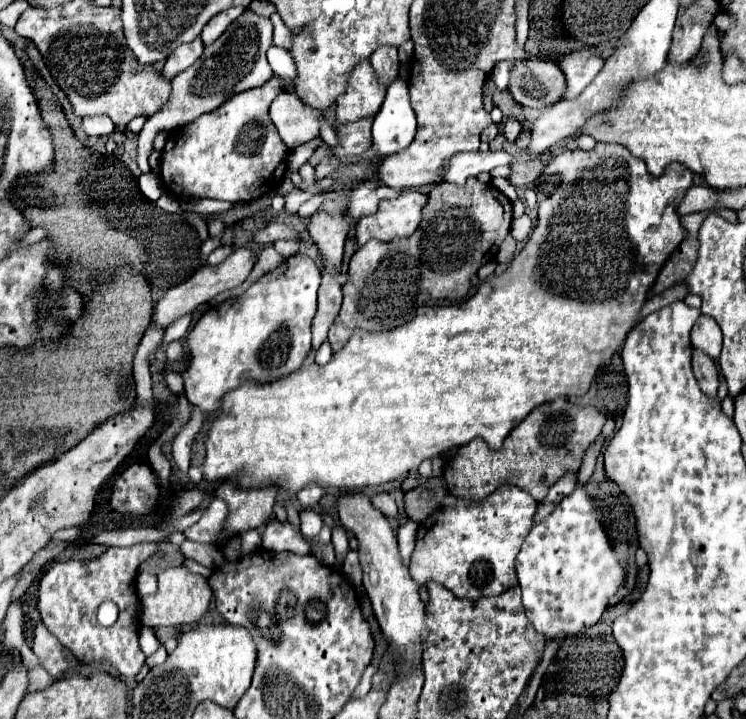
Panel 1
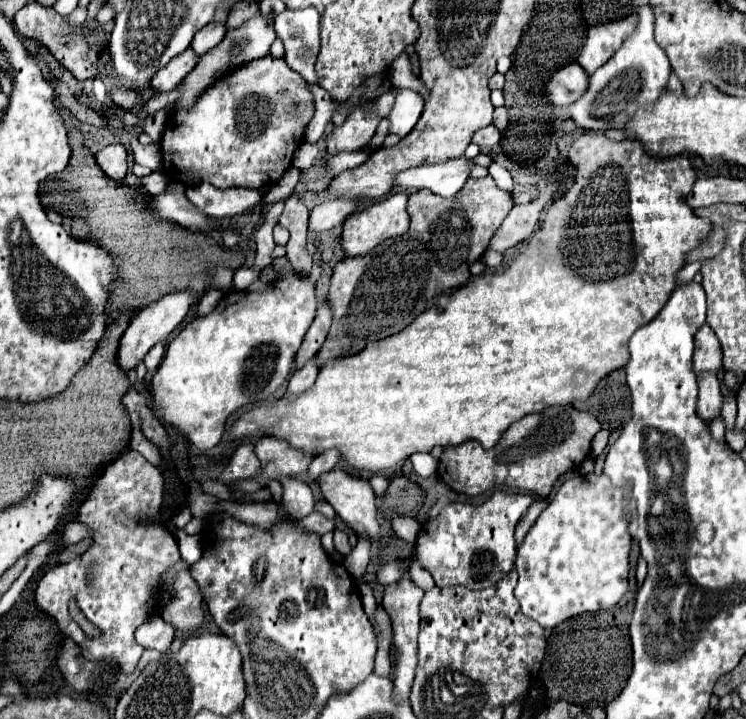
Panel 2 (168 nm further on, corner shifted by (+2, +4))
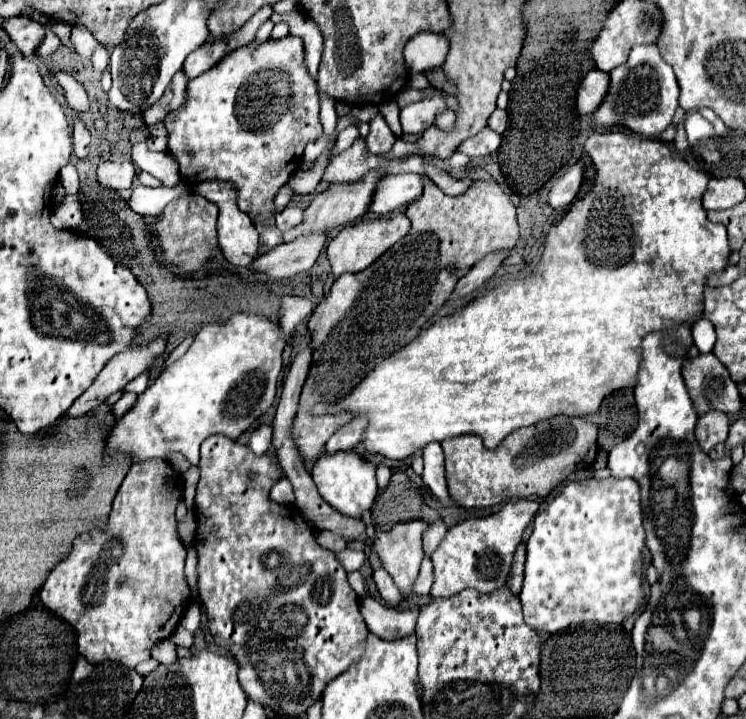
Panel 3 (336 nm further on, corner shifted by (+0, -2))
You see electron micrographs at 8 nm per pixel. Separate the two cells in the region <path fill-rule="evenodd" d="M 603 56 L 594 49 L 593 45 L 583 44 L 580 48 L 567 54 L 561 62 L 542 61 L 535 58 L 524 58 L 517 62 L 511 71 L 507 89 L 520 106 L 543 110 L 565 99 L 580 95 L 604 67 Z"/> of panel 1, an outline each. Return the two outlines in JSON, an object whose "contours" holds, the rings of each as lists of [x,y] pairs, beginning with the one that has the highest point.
{"contours":[[[[583,44],[563,57],[558,64],[567,81],[565,99],[572,99],[580,95],[594,81],[604,67],[605,60],[593,45]]],[[[527,57],[512,69],[507,89],[522,108],[543,110],[565,100],[567,81],[557,62]]]]}

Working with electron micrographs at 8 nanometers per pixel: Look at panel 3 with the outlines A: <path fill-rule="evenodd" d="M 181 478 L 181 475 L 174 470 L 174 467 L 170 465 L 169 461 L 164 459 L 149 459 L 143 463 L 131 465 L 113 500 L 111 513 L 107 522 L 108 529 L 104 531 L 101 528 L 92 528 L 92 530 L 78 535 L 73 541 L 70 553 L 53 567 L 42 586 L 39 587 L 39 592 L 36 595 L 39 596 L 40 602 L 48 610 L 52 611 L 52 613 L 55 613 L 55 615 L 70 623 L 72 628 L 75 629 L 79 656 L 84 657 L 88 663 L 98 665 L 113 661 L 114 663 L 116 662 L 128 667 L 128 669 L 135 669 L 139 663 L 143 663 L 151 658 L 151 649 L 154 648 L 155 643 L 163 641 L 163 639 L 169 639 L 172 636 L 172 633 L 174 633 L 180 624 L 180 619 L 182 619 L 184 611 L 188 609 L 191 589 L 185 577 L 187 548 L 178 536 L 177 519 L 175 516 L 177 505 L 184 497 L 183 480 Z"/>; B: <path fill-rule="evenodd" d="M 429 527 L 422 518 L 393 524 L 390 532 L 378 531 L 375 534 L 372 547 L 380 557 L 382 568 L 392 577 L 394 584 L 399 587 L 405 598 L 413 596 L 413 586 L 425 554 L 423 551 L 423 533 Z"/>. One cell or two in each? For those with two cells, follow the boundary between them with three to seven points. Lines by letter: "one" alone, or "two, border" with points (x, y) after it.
A: one
B: one

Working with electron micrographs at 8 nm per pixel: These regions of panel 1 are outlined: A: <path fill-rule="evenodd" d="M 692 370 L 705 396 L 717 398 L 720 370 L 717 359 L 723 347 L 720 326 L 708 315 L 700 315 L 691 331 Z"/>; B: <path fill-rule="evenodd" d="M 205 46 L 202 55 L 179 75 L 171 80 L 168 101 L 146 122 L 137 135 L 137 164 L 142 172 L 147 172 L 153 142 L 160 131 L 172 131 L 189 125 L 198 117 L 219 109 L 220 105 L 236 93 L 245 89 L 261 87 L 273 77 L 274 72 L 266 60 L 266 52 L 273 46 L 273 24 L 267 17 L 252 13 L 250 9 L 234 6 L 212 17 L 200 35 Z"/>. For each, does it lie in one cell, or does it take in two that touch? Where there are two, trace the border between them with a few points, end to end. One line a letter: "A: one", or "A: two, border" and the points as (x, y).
A: two, border (693, 349), (700, 350), (716, 362)
B: two, border (245, 8), (221, 35), (205, 46)

